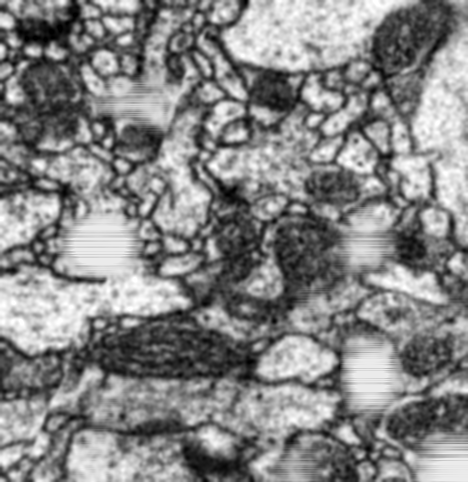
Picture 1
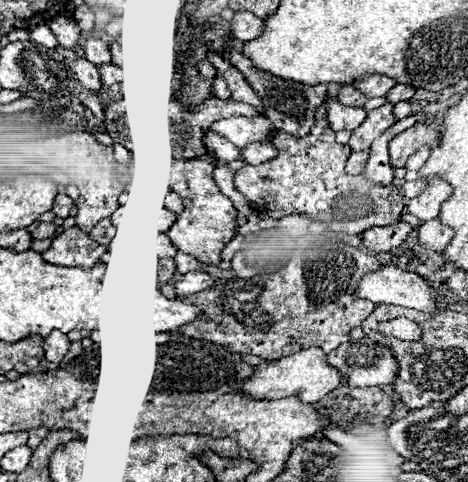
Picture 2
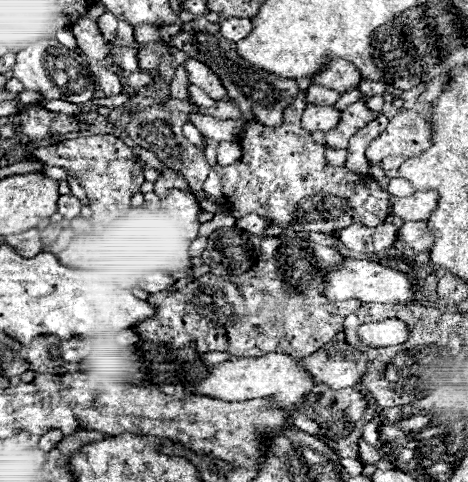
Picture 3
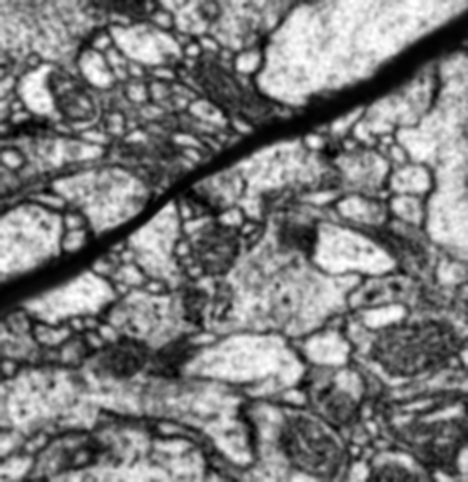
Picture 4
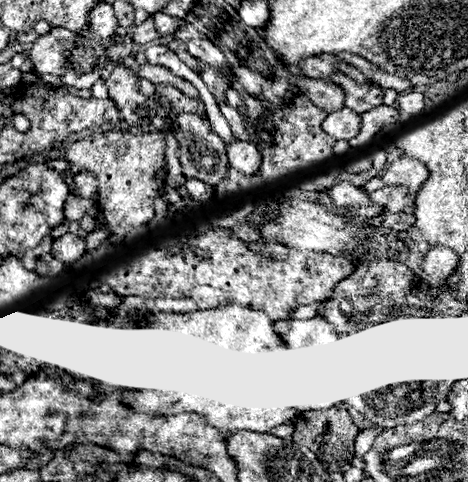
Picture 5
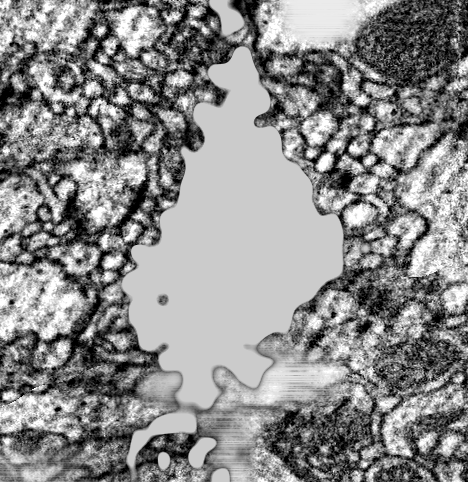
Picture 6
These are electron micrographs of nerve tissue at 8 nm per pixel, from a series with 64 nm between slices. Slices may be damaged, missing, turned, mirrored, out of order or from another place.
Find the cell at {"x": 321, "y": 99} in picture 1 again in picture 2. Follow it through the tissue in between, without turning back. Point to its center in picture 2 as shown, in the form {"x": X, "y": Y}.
{"x": 340, "y": 117}

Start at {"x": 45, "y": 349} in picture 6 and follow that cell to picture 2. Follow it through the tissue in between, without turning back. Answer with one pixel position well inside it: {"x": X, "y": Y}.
{"x": 57, "y": 346}

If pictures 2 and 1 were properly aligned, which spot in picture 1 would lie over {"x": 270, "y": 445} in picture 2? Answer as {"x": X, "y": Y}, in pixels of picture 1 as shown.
{"x": 262, "y": 431}

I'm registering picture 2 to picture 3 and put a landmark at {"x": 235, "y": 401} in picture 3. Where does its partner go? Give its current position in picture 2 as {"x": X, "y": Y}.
{"x": 254, "y": 402}

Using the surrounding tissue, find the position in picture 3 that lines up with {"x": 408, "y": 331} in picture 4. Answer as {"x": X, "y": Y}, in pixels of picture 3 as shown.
{"x": 406, "y": 351}

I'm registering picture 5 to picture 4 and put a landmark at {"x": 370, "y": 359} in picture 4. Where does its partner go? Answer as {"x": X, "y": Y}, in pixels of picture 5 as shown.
{"x": 364, "y": 400}

